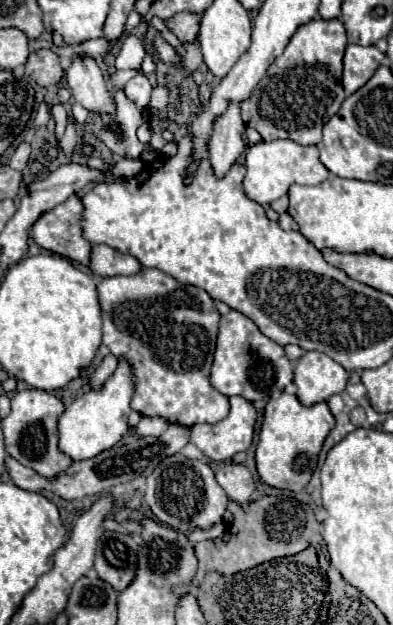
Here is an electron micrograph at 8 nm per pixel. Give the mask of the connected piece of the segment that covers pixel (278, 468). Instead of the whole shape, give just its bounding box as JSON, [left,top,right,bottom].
[256,394,334,492]

